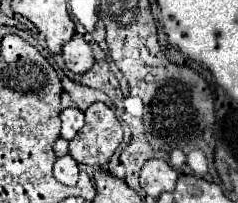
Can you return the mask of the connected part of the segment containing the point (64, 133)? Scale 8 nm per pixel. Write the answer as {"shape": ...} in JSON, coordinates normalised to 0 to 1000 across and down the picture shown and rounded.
{"shape":[[[273,532],[256,552],[256,601],[265,601],[265,631],[256,631],[256,680],[273,690],[307,690],[315,660],[349,631],[357,591],[349,591],[349,552],[332,532]]]}

